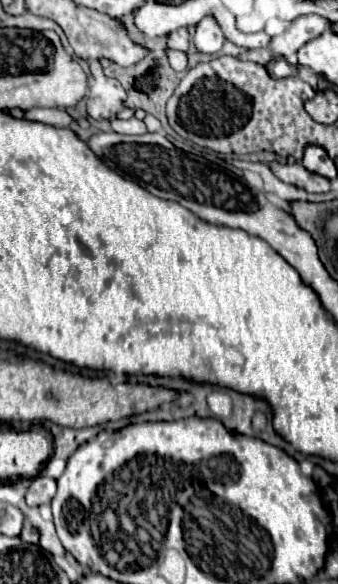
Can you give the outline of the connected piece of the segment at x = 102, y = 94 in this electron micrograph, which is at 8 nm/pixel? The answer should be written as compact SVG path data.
M89 60L91 66L91 90L87 96L87 114L93 120L115 118L125 106L125 90L115 80L103 74L99 60Z

